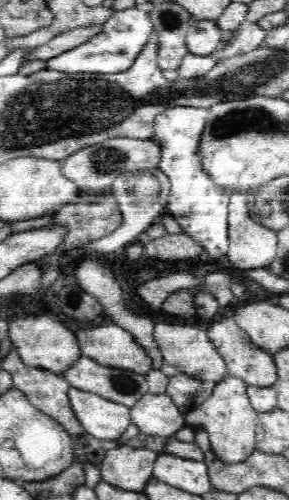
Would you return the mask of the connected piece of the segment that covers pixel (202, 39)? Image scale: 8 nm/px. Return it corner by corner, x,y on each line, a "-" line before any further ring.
213,20
192,21
186,36
186,45
191,54
213,55
224,46
224,31

